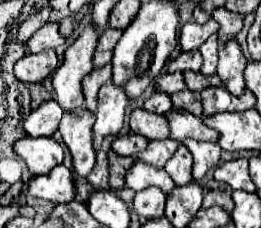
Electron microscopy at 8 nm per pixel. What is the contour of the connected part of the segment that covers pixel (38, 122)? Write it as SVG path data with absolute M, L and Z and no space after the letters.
M55 99L45 101L39 105L31 115L25 119L25 131L29 137L51 137L57 131L59 119L63 117L63 109Z

